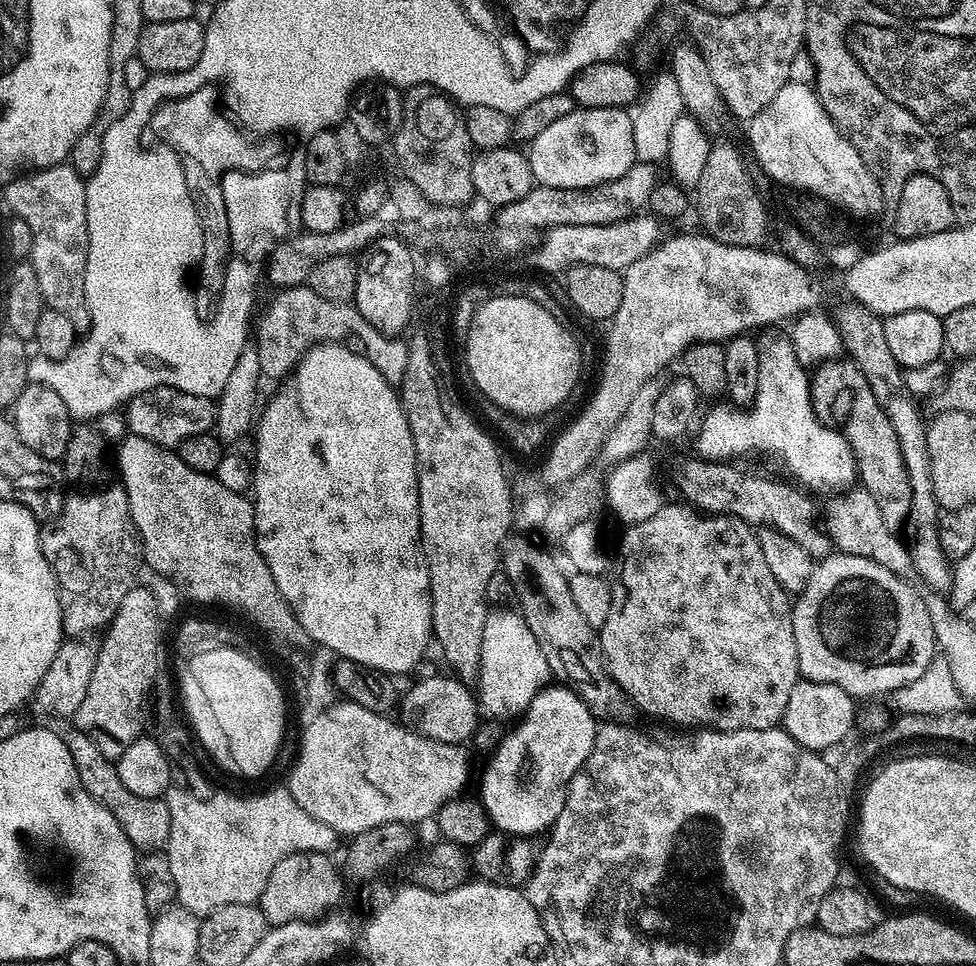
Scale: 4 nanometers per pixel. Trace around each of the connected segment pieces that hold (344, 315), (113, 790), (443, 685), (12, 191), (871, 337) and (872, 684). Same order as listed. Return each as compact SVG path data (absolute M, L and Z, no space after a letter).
M281 287L276 294L265 306L260 321L258 316L254 324L254 346L258 350L258 362L264 378L276 380L275 382L283 381L308 353L308 349L316 344L344 342L349 339L347 336L353 336L360 340L359 347L382 374L382 378L386 378L394 386L403 383L408 365L408 344L403 339L374 330L374 326L370 326L370 322L366 322L366 318L362 318L360 311L351 303L330 302L314 294L310 287Z
M69 727L69 732L63 733L66 750L70 750L70 758L74 758L74 766L78 770L78 778L82 778L82 786L99 802L106 806L118 818L118 826L126 830L132 844L141 853L147 854L153 850L160 850L168 843L170 834L170 812L167 810L163 798L140 798L133 791L126 788L119 778L117 765L104 757L102 750L94 746L94 742L79 728Z
M451 674L445 676L428 676L420 680L408 693L398 700L399 723L409 732L417 732L438 742L447 744L464 744L471 741L478 723L478 696L463 680L457 680Z
M71 163L38 168L8 181L4 200L13 208L15 219L24 220L34 234L30 263L38 274L45 305L70 318L78 330L88 327L88 309L84 302L84 275L88 257L85 177L72 169Z
M855 302L847 303L834 313L843 351L856 363L858 370L866 374L866 382L870 382L870 390L874 390L874 399L878 406L882 406L882 414L890 418L890 426L894 426L894 434L898 438L898 447L902 449L902 462L906 462L906 478L910 478L910 514L902 525L903 539L922 584L938 593L947 593L952 586L953 565L938 542L942 509L934 498L934 480L930 478L928 424L920 417L920 408L916 405L919 404L917 397L903 384L904 369L896 361L894 354L890 354L884 320L874 315L866 306Z
M844 552L829 554L813 563L810 580L795 597L792 625L801 677L842 686L842 690L854 698L887 697L902 686L910 686L910 682L922 678L938 656L936 635L917 589L878 562Z

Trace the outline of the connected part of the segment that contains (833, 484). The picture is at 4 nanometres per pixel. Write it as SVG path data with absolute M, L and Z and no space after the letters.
M780 330L761 331L756 340L758 394L754 402L747 410L728 402L714 405L705 414L704 421L703 416L699 421L696 448L700 452L697 453L705 460L732 462L737 459L735 456L744 456L747 452L765 452L793 476L791 479L797 485L813 493L843 493L858 480L854 454L843 432L822 424L817 418L812 408L809 373L795 357L789 337L776 331Z

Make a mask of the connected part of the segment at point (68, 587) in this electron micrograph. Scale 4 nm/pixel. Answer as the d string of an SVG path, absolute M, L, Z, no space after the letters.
M113 482L109 488L84 488L81 492L67 493L64 509L40 529L40 549L56 576L60 589L60 609L64 619L64 635L68 638L88 638L91 632L107 629L116 608L134 586L132 575L142 564L140 536L130 514L128 495L124 485Z

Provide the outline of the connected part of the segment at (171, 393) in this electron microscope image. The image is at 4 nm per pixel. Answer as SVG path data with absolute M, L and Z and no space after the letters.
M151 388L128 401L122 412L127 431L163 448L175 449L194 434L212 432L216 423L216 404L207 396L186 394L177 388Z

